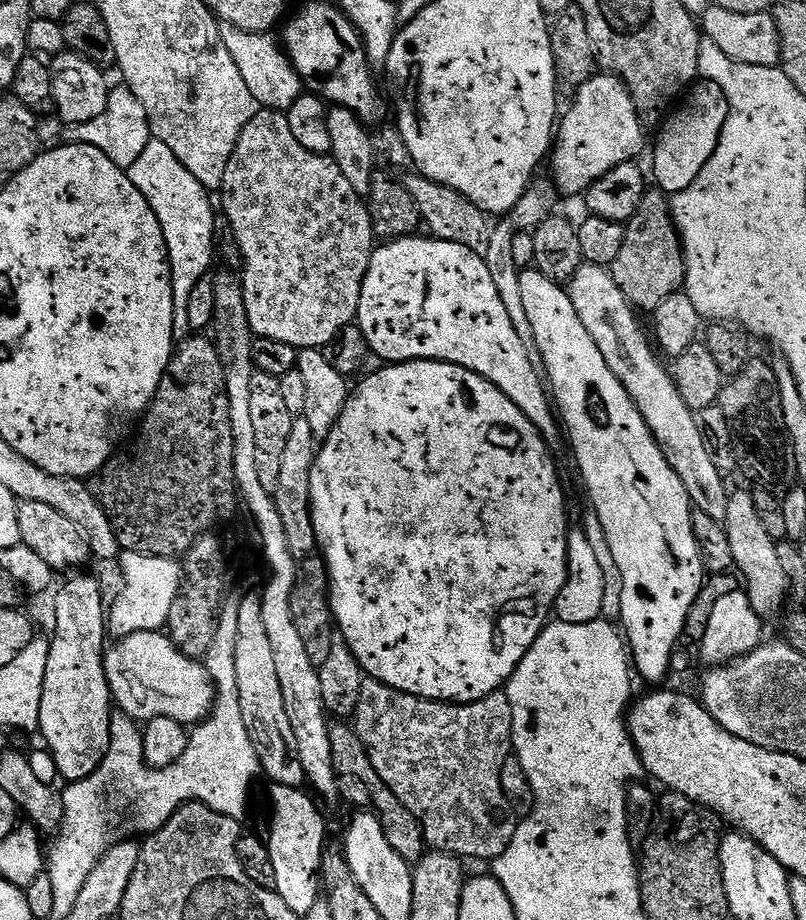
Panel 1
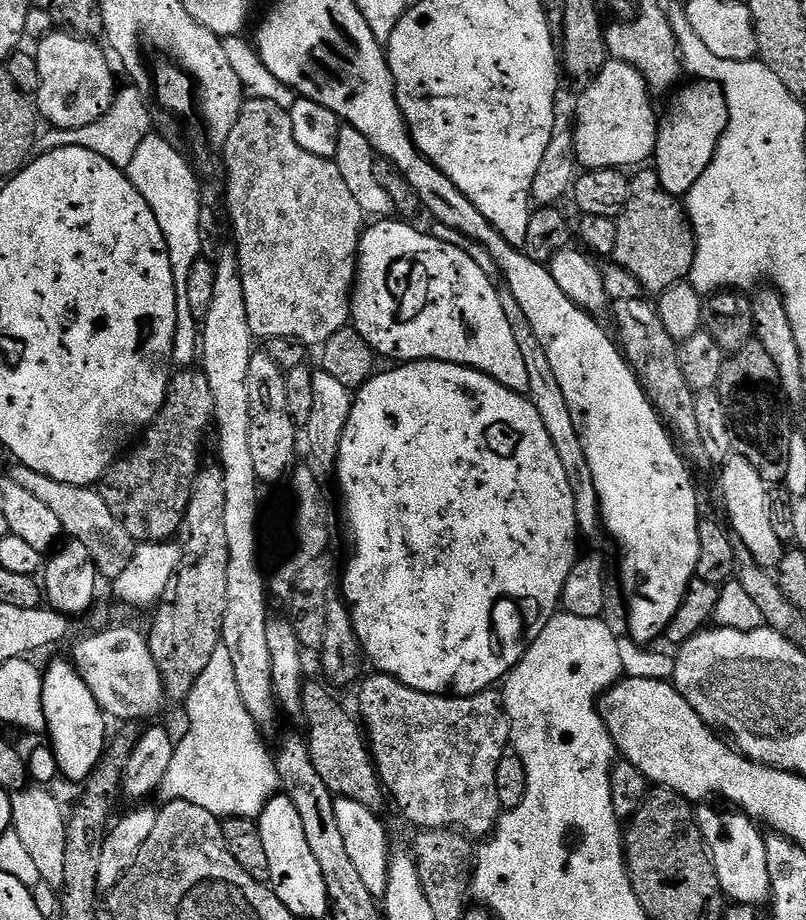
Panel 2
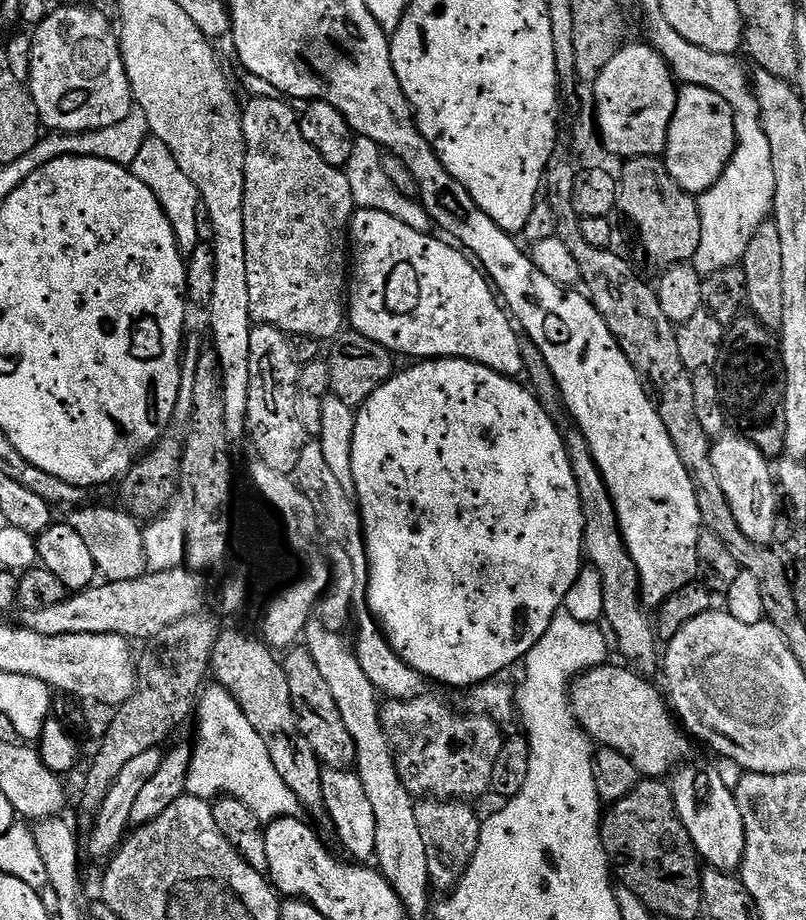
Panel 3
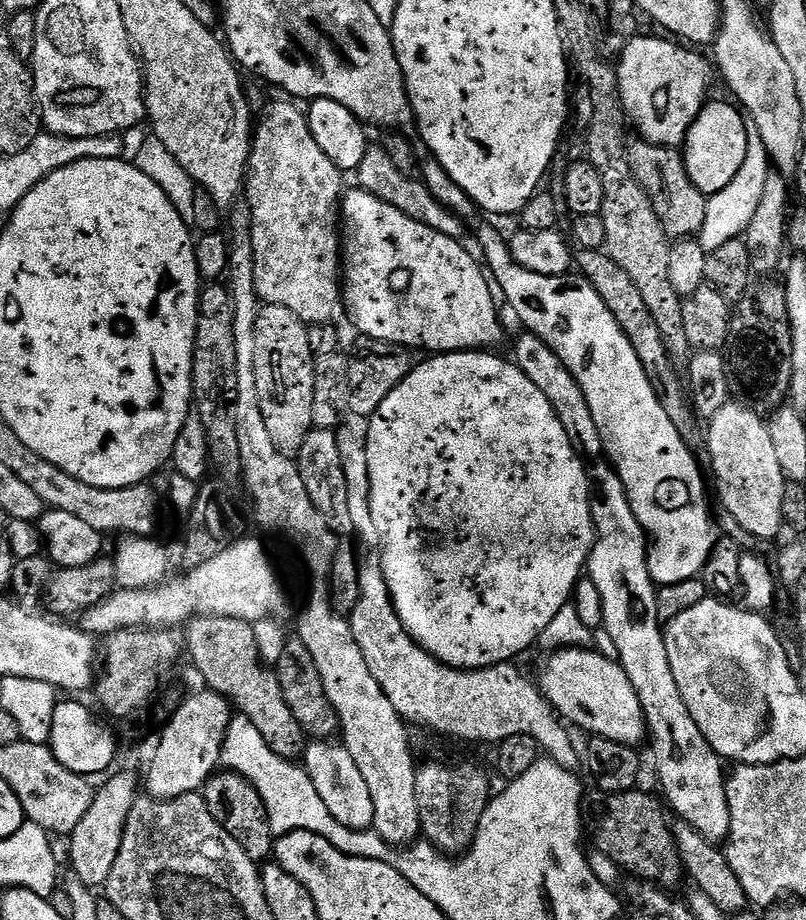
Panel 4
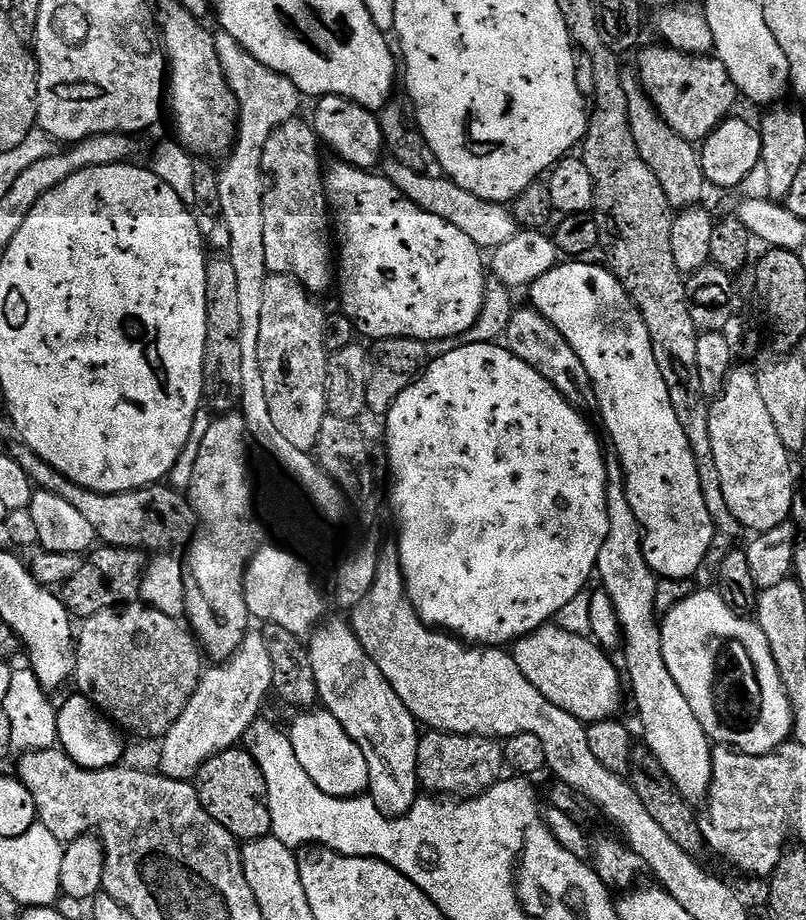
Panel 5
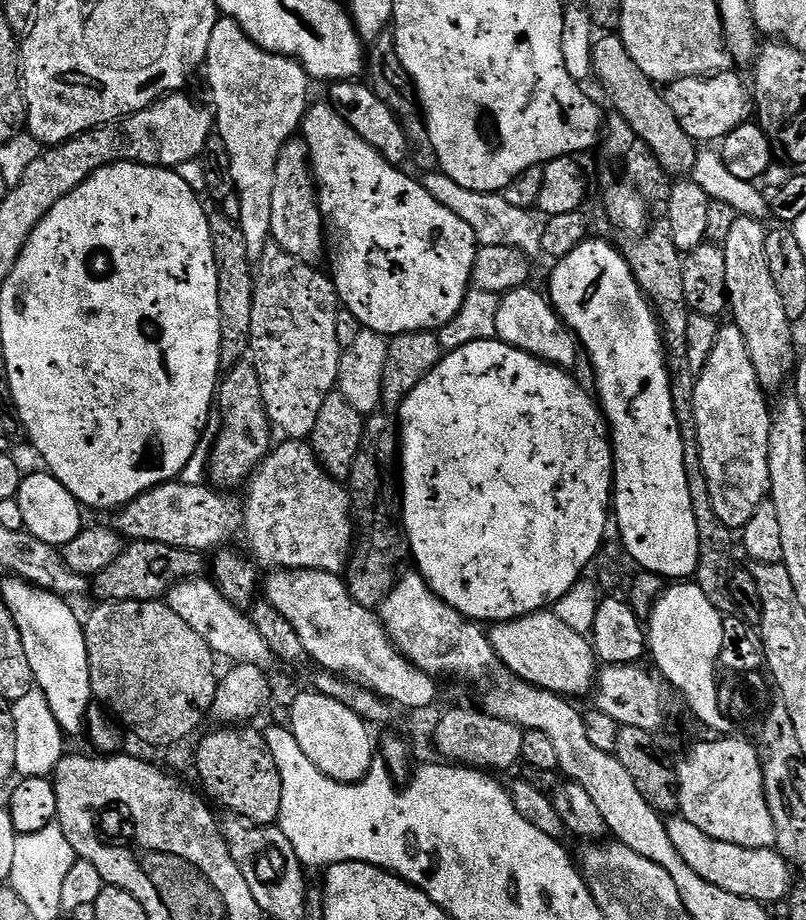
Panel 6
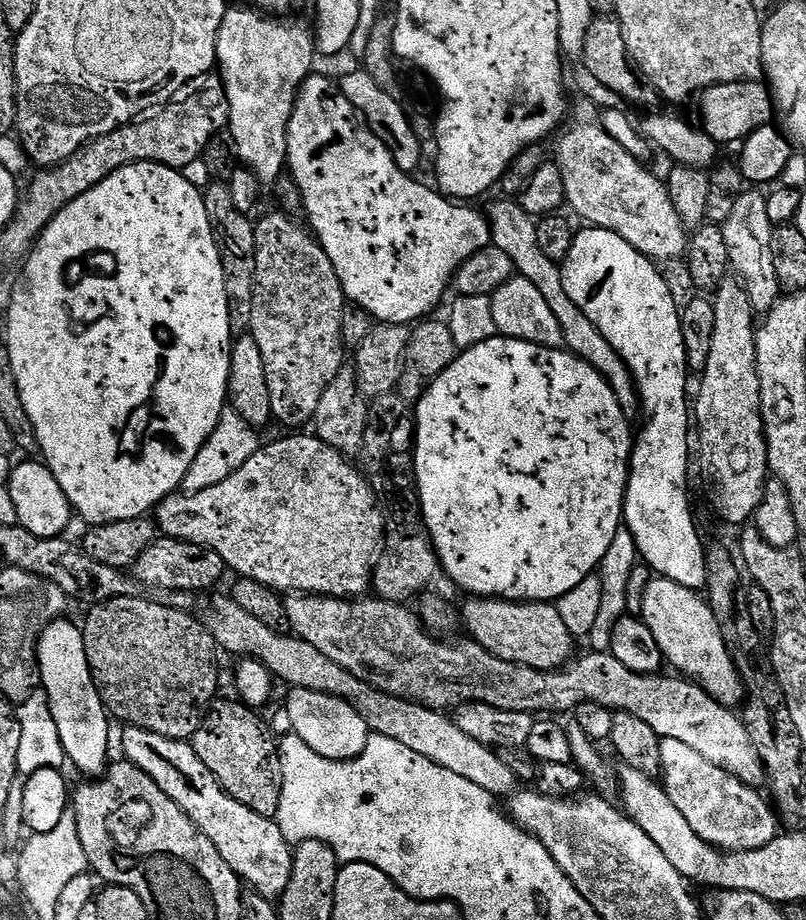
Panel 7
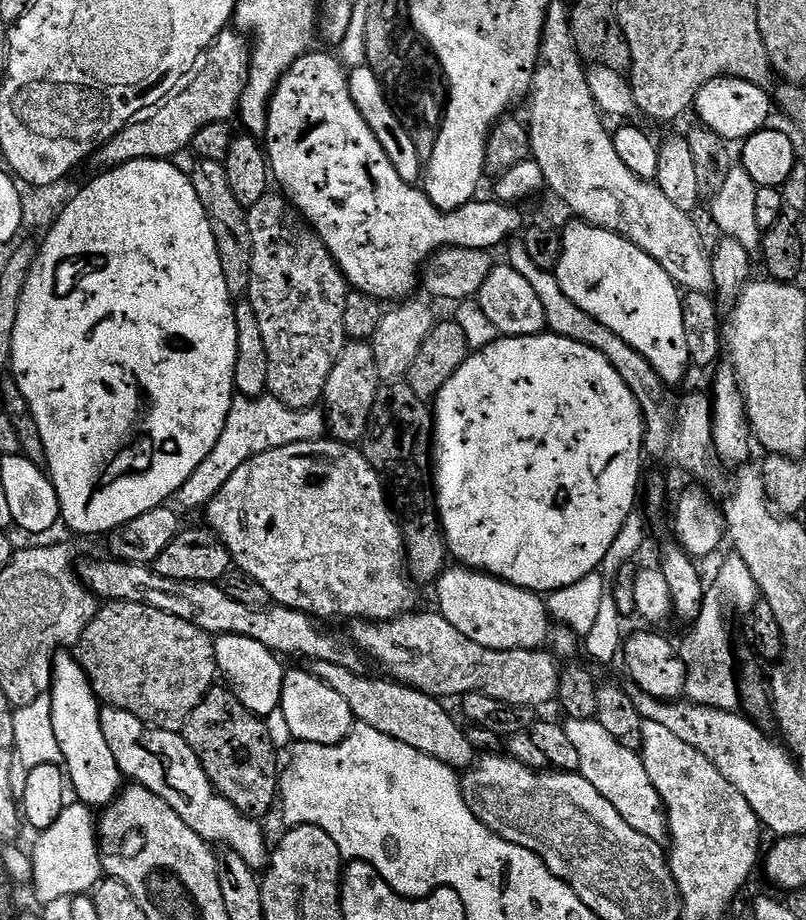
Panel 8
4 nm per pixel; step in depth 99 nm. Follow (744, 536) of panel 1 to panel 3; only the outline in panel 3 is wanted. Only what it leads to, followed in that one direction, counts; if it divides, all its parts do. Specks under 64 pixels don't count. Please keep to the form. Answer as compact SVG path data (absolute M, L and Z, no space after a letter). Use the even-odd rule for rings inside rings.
M725 434L713 443L712 461L714 471L718 473L718 482L722 482L722 491L730 502L730 510L734 510L738 526L742 526L742 534L759 544L771 545L778 511L778 485L769 457L763 456L758 446L750 443L745 436Z

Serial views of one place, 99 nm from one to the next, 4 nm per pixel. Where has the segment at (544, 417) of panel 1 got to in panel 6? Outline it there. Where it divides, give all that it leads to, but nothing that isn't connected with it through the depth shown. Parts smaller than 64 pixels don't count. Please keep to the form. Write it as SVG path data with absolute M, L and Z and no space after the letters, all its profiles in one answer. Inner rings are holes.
M313 103L308 111L305 112L304 123L302 125L302 139L304 145L308 147L308 159L312 166L312 179L320 201L320 215L324 218L326 252L330 260L332 256L330 275L333 284L336 285L336 295L340 297L341 305L348 308L350 314L354 314L354 318L358 318L361 329L376 332L385 338L401 336L407 332L430 332L446 326L446 322L450 322L450 318L454 318L454 314L458 314L458 310L462 308L462 302L470 290L474 258L476 257L478 247L474 230L470 230L470 226L466 222L462 222L462 218L458 218L458 214L452 213L451 210L446 210L446 206L442 206L442 202L434 202L434 198L423 188L419 179L411 180L406 173L400 172L404 170L401 170L397 165L388 164L386 158L382 158L374 150L374 146L366 143L344 121L344 117L332 107L331 103L323 103Z

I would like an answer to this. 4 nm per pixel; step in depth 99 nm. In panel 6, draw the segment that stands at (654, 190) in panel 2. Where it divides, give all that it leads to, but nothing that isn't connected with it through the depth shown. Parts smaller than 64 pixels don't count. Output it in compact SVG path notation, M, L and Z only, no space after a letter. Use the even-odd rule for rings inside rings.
M600 34L595 37L592 46L592 76L604 87L606 95L612 99L615 115L630 122L630 130L650 146L658 162L669 174L684 174L689 171L694 159L694 141L678 122L674 110L670 110L667 95L658 87L656 81L642 74L642 69L630 58L630 50L620 41L619 35Z

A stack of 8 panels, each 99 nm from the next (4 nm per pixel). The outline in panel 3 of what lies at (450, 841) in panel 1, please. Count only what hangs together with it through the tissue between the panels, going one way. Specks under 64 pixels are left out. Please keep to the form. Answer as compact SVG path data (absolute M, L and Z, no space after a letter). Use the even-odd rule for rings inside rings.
M428 695L412 696L408 700L388 698L383 701L380 717L390 746L396 753L398 774L413 797L475 801L475 796L482 795L484 791L487 793L491 789L494 762L498 759L498 750L502 750L505 733L500 732L501 725L486 714L476 710L455 712L446 701Z

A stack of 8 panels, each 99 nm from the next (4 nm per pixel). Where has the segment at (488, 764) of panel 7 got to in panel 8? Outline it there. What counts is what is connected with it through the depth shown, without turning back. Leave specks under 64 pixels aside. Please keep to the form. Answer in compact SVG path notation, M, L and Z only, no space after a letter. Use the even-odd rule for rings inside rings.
M326 661L314 662L310 671L346 699L357 723L379 730L398 742L405 742L457 770L466 770L475 761L476 751L470 746L465 729L456 724L437 697L388 678L370 678L368 674L354 673Z

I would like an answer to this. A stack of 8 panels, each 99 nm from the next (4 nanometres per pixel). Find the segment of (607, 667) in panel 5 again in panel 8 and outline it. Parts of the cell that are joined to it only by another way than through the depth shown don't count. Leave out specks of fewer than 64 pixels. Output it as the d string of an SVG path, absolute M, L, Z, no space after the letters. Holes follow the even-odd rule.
M463 566L452 567L442 573L434 585L434 591L440 603L440 615L450 622L450 626L454 626L454 630L466 634L470 642L478 642L478 646L486 646L490 650L543 649L549 643L548 605L537 593L507 584L486 572Z

